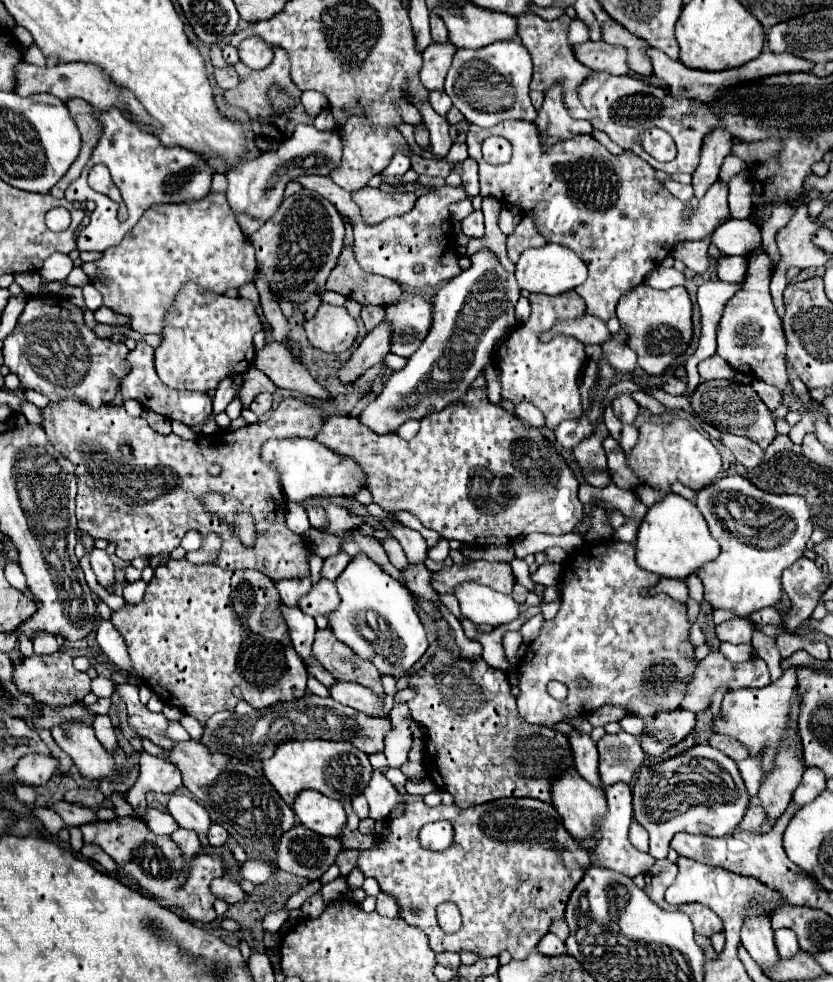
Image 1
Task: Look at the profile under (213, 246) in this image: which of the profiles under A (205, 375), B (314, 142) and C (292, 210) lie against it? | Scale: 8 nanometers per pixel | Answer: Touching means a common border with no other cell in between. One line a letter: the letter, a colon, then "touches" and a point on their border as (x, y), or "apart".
A: touches (181, 289)
B: touches (229, 205)
C: touches (255, 255)

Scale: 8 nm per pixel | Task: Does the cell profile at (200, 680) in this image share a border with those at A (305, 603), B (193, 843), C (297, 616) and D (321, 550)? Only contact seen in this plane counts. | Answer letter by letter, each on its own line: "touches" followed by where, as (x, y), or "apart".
A: apart
B: apart
C: touches (290, 635)
D: apart

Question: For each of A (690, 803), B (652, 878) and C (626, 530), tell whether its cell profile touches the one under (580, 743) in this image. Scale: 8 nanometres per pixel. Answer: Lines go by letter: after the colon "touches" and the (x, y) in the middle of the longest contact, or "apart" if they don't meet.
A: apart
B: apart
C: apart

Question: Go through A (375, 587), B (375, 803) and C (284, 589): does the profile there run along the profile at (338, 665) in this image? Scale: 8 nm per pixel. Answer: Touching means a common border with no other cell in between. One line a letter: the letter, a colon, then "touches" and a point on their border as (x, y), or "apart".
A: touches (354, 651)
B: apart
C: apart

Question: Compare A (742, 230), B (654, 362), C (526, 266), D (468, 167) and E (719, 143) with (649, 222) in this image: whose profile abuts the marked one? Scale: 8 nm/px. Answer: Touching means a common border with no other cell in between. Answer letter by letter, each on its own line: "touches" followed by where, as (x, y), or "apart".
A: touches (718, 226)
B: touches (624, 294)
C: touches (578, 257)
D: touches (478, 172)
E: touches (706, 190)

